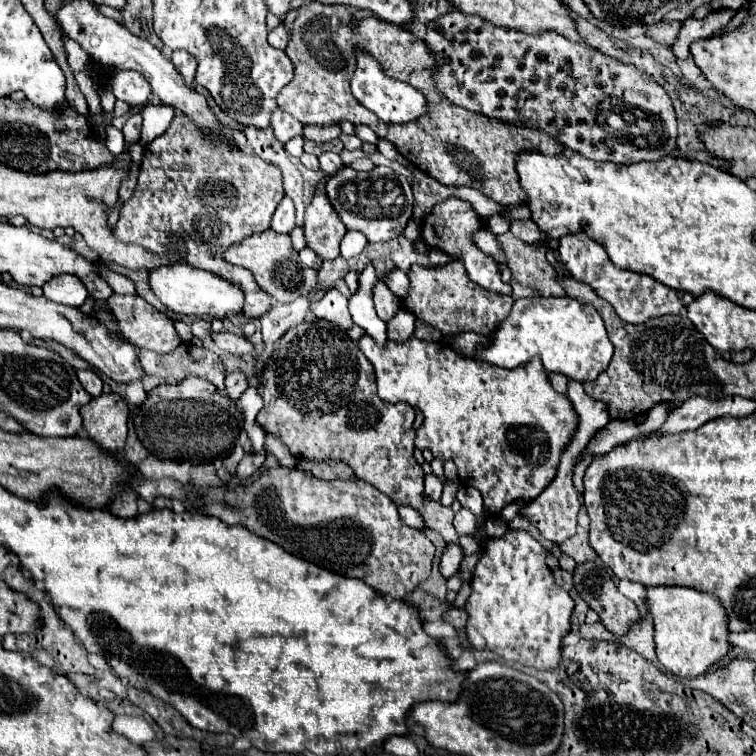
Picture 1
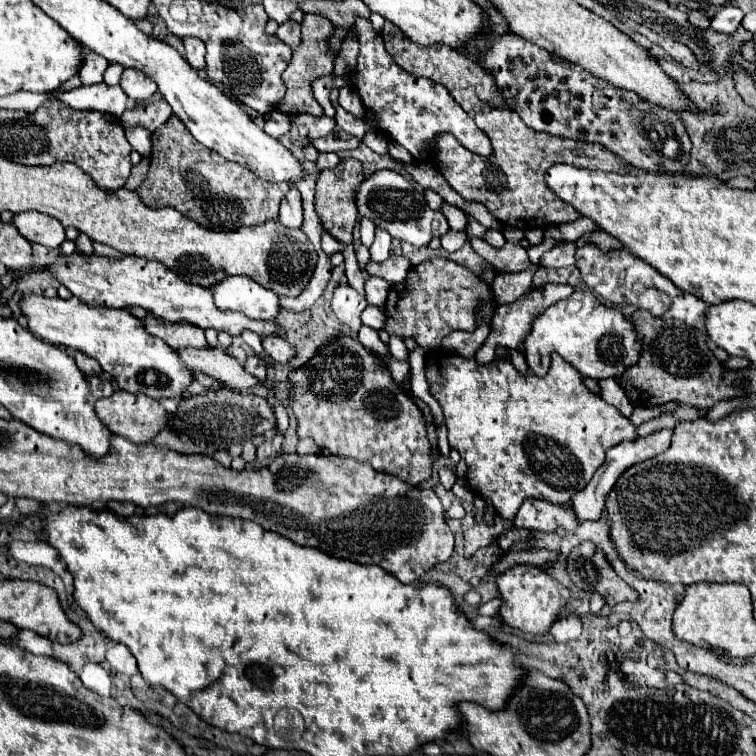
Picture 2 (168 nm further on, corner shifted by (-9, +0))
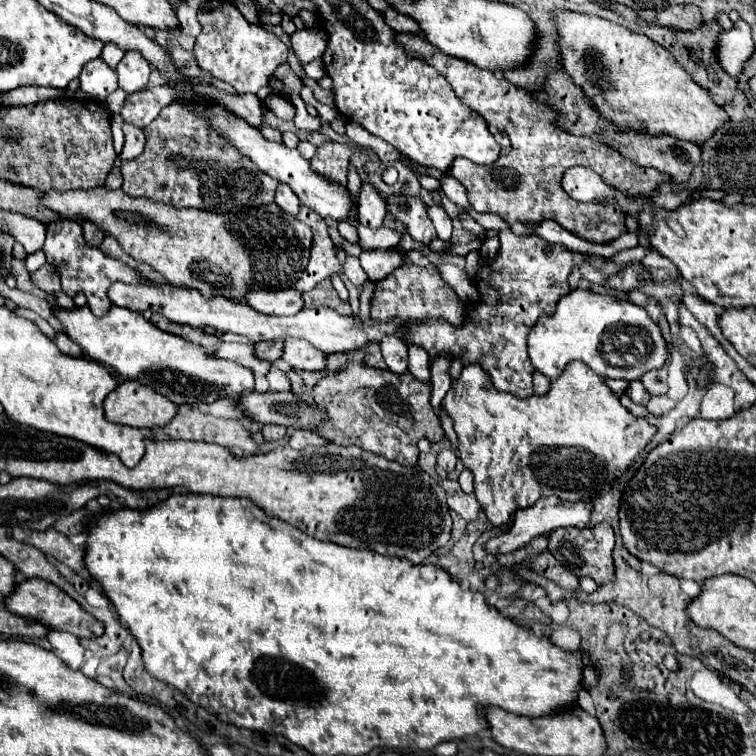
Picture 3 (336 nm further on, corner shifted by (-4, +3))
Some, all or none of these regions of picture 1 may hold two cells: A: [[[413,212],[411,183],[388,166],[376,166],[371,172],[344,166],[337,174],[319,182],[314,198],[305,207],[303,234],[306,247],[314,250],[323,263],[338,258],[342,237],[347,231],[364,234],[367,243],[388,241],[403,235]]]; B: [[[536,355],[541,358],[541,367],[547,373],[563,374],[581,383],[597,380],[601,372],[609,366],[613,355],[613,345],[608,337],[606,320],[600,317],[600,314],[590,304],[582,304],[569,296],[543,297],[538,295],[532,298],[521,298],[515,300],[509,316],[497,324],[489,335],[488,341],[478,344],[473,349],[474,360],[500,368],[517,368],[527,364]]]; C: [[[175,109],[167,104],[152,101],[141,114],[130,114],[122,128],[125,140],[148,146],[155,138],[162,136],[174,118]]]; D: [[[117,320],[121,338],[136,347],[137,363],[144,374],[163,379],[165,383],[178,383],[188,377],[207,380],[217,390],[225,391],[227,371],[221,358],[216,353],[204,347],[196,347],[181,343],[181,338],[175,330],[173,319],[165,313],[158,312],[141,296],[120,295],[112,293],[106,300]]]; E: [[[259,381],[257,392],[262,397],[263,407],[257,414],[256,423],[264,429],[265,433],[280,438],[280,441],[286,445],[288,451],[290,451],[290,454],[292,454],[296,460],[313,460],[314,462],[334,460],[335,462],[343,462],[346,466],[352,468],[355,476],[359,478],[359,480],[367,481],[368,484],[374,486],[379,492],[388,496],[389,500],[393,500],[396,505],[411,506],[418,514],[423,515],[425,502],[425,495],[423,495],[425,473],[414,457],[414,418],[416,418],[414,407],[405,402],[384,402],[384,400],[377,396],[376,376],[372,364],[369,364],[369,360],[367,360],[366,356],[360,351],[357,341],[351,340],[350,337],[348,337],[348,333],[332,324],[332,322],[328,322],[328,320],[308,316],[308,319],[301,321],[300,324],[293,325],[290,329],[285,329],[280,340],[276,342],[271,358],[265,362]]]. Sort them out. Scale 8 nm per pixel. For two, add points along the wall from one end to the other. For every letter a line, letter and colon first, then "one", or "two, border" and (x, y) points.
A: two, border (331, 175), (324, 182), (323, 191), (328, 203), (347, 230)
B: one
C: two, border (141, 114), (142, 122), (139, 141)
D: two, border (181, 343), (173, 350), (161, 354), (149, 349), (136, 349)
E: one

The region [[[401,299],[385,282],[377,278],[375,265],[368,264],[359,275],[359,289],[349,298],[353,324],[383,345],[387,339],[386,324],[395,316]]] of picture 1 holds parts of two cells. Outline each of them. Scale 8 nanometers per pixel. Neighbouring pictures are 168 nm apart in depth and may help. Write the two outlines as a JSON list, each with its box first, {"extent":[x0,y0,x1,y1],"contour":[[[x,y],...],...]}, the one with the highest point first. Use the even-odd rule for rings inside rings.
[{"extent":[348,265,387,345],"contour":[[[375,265],[365,266],[359,275],[359,289],[349,298],[348,308],[353,324],[360,326],[365,333],[377,340],[379,345],[383,345],[387,339],[387,322],[379,318],[372,295],[372,287],[377,280]]]},{"extent":[372,279,401,322],"contour":[[[378,279],[374,287],[372,287],[372,295],[375,310],[383,322],[388,322],[397,314],[398,307],[401,305],[401,299],[388,288],[385,282]]]}]

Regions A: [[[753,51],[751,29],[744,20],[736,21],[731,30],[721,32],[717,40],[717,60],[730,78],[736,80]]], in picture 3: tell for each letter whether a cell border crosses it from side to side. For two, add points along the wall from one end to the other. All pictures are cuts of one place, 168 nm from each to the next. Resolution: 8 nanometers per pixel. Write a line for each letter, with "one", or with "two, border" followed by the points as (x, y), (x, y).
A: one

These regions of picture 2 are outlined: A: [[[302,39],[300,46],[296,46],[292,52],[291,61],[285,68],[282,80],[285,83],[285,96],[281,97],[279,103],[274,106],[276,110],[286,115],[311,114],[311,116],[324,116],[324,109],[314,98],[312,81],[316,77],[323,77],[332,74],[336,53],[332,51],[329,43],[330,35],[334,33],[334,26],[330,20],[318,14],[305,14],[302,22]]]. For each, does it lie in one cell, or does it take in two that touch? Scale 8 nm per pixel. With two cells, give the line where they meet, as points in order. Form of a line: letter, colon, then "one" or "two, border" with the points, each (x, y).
A: one

